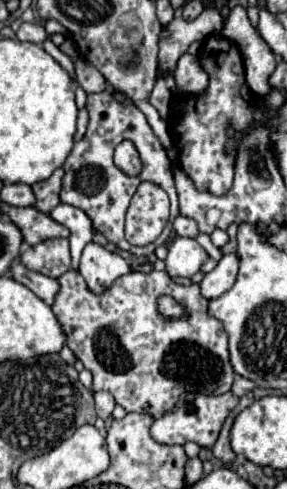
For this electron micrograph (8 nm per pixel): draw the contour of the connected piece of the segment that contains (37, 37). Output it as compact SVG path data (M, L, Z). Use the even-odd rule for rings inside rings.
M24 22L24 24L18 28L16 36L18 36L18 40L24 40L24 42L34 42L34 44L42 44L42 42L48 38L48 34L46 34L44 26L38 26L38 24L28 24L28 22Z

